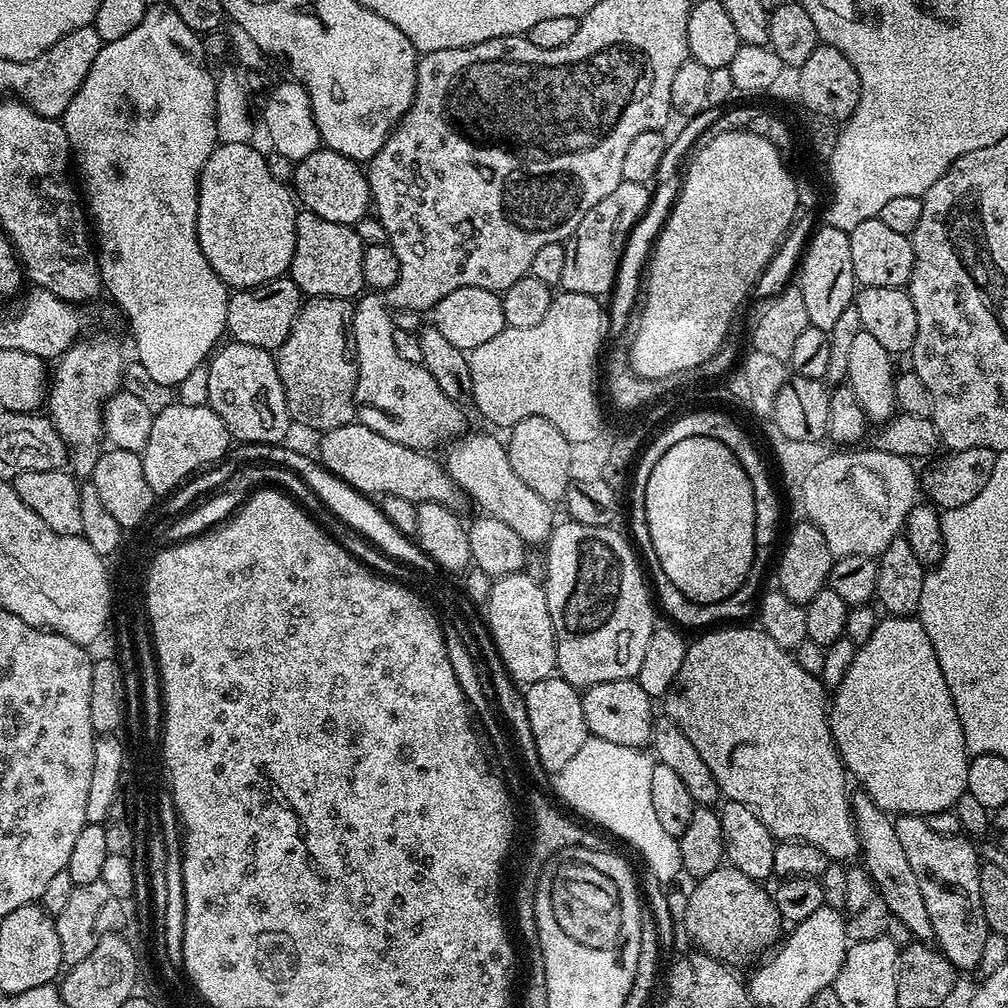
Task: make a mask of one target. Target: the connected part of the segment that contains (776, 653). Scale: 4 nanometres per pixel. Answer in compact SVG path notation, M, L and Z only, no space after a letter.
M720 626L715 630L705 631L695 641L689 643L688 653L682 662L682 670L678 670L678 678L669 689L666 699L663 701L667 719L673 720L678 726L678 730L682 730L682 734L686 734L686 738L690 738L690 742L694 742L694 750L698 750L698 754L702 754L702 762L706 762L706 766L710 766L710 774L714 774L714 778L718 782L721 793L728 800L734 802L742 802L746 806L750 806L750 810L754 810L758 814L758 818L762 818L762 822L769 828L773 837L777 841L781 840L806 840L810 846L818 846L818 850L822 850L822 854L826 854L829 861L832 862L852 862L852 860L861 855L860 835L856 833L856 822L852 819L852 802L850 799L849 777L846 775L843 760L840 759L840 753L836 750L836 743L832 741L832 729L830 727L829 717L826 715L826 689L821 684L821 677L814 674L806 674L806 670L802 670L802 666L798 666L795 655L789 649L778 646L778 642L774 642L774 638L770 638L759 627L753 628L736 628L740 626Z

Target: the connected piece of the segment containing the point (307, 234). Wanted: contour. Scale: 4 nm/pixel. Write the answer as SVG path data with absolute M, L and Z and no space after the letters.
M297 211L290 279L300 287L305 297L333 296L352 300L366 288L362 278L362 254L365 247L353 225L326 222L326 218L318 218L318 214L313 212Z

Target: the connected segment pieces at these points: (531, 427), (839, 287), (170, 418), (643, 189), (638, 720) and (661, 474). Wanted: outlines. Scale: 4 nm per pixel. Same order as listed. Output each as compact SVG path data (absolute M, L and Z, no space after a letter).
M531 416L513 424L507 436L506 447L510 466L514 466L514 474L518 474L518 478L522 478L522 482L526 482L526 486L530 486L530 490L534 490L534 494L538 494L544 500L563 501L564 491L572 480L570 474L572 445L558 430L558 426L554 426L546 418Z
M825 223L812 232L799 259L798 286L806 301L808 323L813 328L829 333L845 310L853 307L858 291L854 265L850 259L850 238L847 232Z
M173 402L153 418L150 438L140 457L146 483L150 485L153 497L164 498L175 492L193 474L216 464L230 449L230 437L226 422L214 414L207 404L186 406Z
M621 180L611 194L606 194L606 198L602 198L602 202L598 202L598 206L594 206L594 210L590 210L586 218L582 218L582 222L578 222L564 244L566 267L559 285L563 291L590 294L597 298L607 297L611 293L628 235L642 219L649 199L649 185Z
M635 678L631 680L611 680L598 682L583 689L580 697L582 714L586 714L586 726L592 736L606 742L618 742L618 746L643 749L651 741L654 727L652 716L653 697L642 690Z
M695 436L686 438L675 446L670 446L670 450L666 450L666 454L662 454L662 458L658 458L654 470L650 470L650 482L646 482L645 506L646 522L649 523L650 542L652 543L650 552L652 556L656 555L656 560L660 563L661 570L664 571L663 579L667 583L673 584L683 596L689 596L692 600L704 604L718 603L724 596L734 594L738 590L758 551L754 542L754 490L750 486L750 478L746 474L746 470L742 470L738 458L734 458L734 454L725 444L714 442L714 438Z

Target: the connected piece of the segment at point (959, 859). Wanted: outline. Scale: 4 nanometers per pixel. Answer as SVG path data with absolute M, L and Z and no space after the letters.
M897 815L893 821L898 842L913 867L930 914L930 926L936 935L934 944L961 973L979 969L982 946L990 935L986 914L982 910L980 861L971 839L963 835L950 836L930 830L927 819L914 815Z

